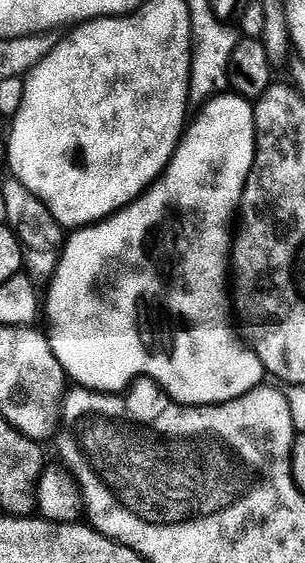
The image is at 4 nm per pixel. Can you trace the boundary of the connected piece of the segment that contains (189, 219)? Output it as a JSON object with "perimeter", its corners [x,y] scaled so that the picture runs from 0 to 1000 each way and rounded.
{"perimeter":[[[731,165],[711,174],[698,174],[685,183],[659,192],[656,201],[662,206],[649,213],[626,217],[620,224],[607,227],[603,238],[587,252],[584,266],[574,268],[570,275],[557,282],[557,290],[544,297],[544,302],[426,362],[423,368],[400,369],[397,375],[374,377],[357,389],[334,391],[331,396],[318,400],[298,400],[289,403],[272,403],[266,407],[246,409],[243,417],[213,426],[210,437],[197,446],[197,458],[190,464],[190,474],[177,480],[170,494],[161,497],[164,503],[164,526],[154,528],[151,535],[144,531],[144,560],[164,565],[164,588],[157,586],[157,600],[170,620],[184,627],[184,634],[197,641],[197,648],[213,655],[220,668],[233,675],[243,673],[269,687],[298,687],[292,693],[308,698],[364,698],[361,694],[400,694],[413,686],[423,684],[436,673],[495,673],[505,680],[521,680],[551,700],[570,707],[567,714],[584,719],[620,719],[630,723],[682,723],[705,716],[744,716],[764,709],[780,709],[793,702],[810,702],[823,691],[833,687],[862,686],[866,680],[866,661],[859,655],[859,643],[852,634],[839,634],[839,627],[810,616],[790,593],[774,586],[770,568],[761,565],[761,524],[748,515],[748,497],[761,488],[761,403],[754,410],[754,394],[770,394],[774,384],[787,375],[787,362],[793,359],[793,345],[800,343],[800,329],[813,321],[813,307],[826,300],[826,286],[833,284],[833,192],[826,188],[823,178],[800,176],[787,169],[764,165]]]}

